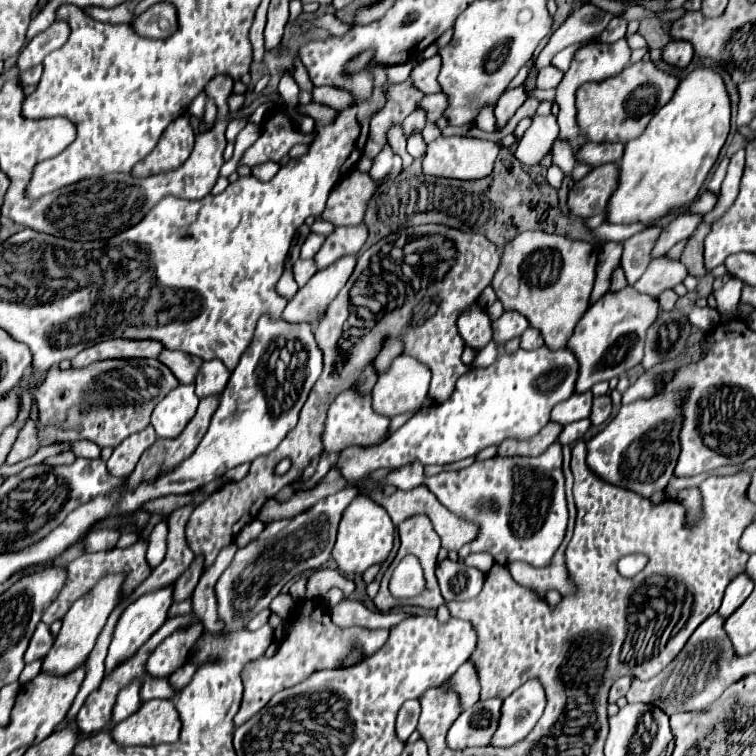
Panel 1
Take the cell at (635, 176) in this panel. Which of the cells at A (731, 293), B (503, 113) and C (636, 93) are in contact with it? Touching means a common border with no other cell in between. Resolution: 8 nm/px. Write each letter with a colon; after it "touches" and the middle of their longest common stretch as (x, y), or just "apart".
A: apart
B: apart
C: touches (654, 115)

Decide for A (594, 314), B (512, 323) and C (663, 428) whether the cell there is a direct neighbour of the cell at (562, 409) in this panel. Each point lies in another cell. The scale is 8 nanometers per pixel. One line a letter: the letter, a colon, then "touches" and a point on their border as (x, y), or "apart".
A: touches (582, 392)
B: apart
C: apart

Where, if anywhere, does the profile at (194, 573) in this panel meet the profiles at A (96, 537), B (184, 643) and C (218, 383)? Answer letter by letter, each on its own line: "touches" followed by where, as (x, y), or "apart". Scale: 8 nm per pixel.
A: apart
B: apart
C: apart

